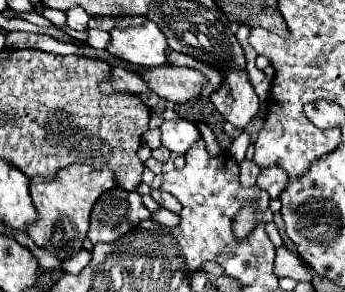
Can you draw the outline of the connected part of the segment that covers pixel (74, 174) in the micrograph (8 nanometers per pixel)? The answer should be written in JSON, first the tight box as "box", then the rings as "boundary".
{"box":[28,166,114,260],"boundary":[[[66,166],[56,174],[56,178],[32,178],[30,196],[38,210],[38,220],[28,228],[28,236],[38,248],[52,252],[56,258],[66,260],[82,250],[82,240],[86,238],[90,226],[92,206],[100,194],[114,188],[114,174],[110,170],[94,170],[92,166]]]}

